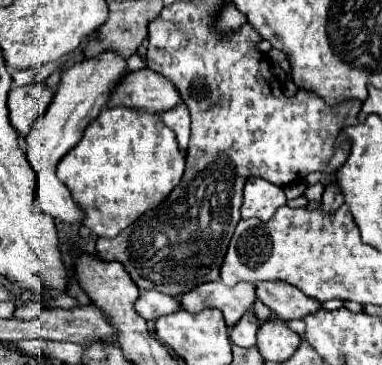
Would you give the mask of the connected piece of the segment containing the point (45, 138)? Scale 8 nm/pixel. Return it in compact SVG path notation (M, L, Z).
M102 53L94 59L84 59L80 63L74 63L68 67L62 75L62 81L56 89L56 95L48 107L48 111L34 123L30 135L26 137L26 157L36 173L36 195L41 209L50 213L54 219L72 223L82 219L82 209L76 201L72 201L72 195L68 187L56 177L56 165L58 161L82 139L84 129L88 127L94 117L98 117L100 109L106 105L114 85L126 75L126 59L114 55L114 53Z

